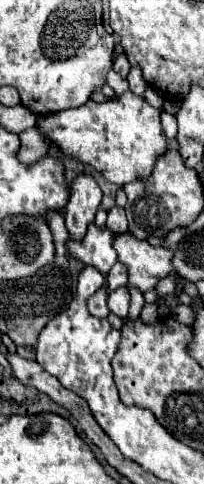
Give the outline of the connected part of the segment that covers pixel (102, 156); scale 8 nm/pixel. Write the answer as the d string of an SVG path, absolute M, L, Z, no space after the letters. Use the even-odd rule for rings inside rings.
M132 91L104 103L88 101L80 107L38 119L38 129L50 137L64 155L92 165L106 181L116 185L144 181L146 175L154 171L160 155L168 151L168 139L160 123L160 109L148 105L144 97L138 97Z

